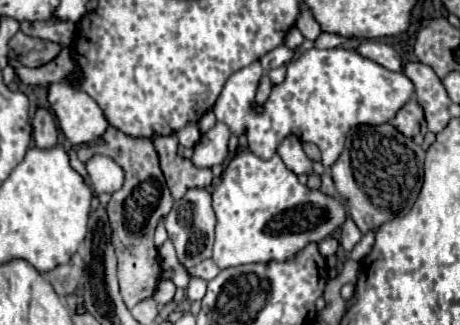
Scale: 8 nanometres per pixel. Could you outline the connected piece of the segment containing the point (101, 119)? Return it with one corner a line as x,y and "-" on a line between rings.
52,83
48,101
58,115
62,133
74,145
96,141
110,125
98,103
82,89
68,83

